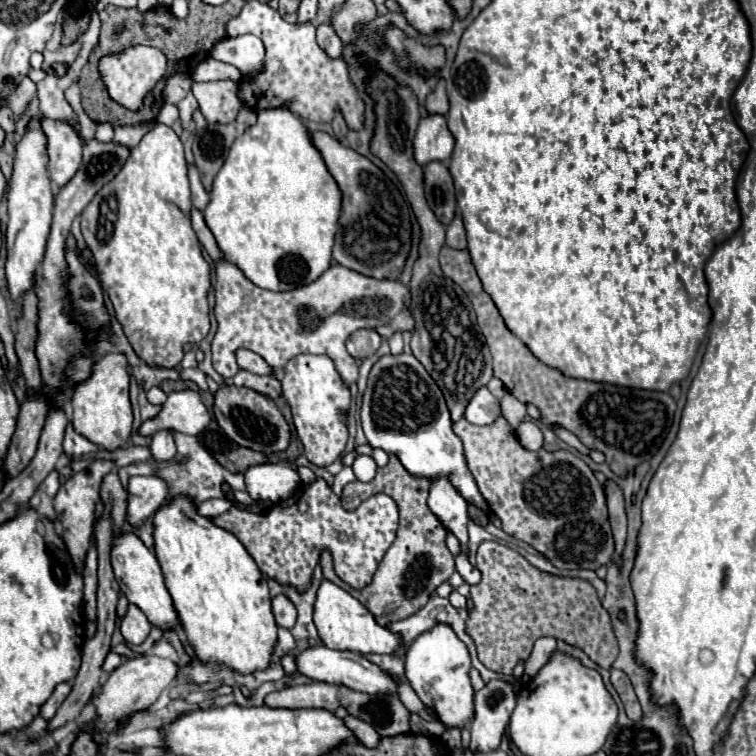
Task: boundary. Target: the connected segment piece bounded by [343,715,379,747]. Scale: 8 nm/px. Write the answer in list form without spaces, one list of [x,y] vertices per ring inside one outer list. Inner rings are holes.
[[[349,715],[343,717],[343,723],[347,725],[347,729],[349,729],[363,745],[375,747],[375,745],[379,743],[379,735],[377,735],[377,731],[375,731],[371,725],[367,725],[367,723],[363,723],[363,721],[355,719],[355,717],[349,717]]]

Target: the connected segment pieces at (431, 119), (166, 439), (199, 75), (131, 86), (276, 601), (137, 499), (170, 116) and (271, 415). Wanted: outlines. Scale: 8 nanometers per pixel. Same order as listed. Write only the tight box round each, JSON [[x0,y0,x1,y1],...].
[[413,115,453,167],[151,429,175,461],[191,57,243,81],[99,45,167,111],[271,595,297,629],[127,477,167,527],[157,103,179,125],[213,387,289,455]]

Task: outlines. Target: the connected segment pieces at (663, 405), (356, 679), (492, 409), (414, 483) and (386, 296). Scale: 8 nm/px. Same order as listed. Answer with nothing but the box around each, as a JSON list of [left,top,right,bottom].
[[439,245,675,475],[295,645,397,695],[465,387,501,425],[319,455,455,627],[211,261,415,385]]

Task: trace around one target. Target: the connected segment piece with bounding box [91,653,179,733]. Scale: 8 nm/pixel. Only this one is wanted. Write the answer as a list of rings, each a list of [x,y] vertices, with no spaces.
[[[139,655],[135,659],[125,659],[123,665],[119,665],[109,677],[103,681],[101,689],[93,695],[93,705],[97,709],[97,723],[103,725],[103,731],[111,733],[119,727],[119,721],[123,721],[129,713],[151,707],[159,693],[169,687],[177,677],[179,665],[173,659],[157,657],[157,655]]]

